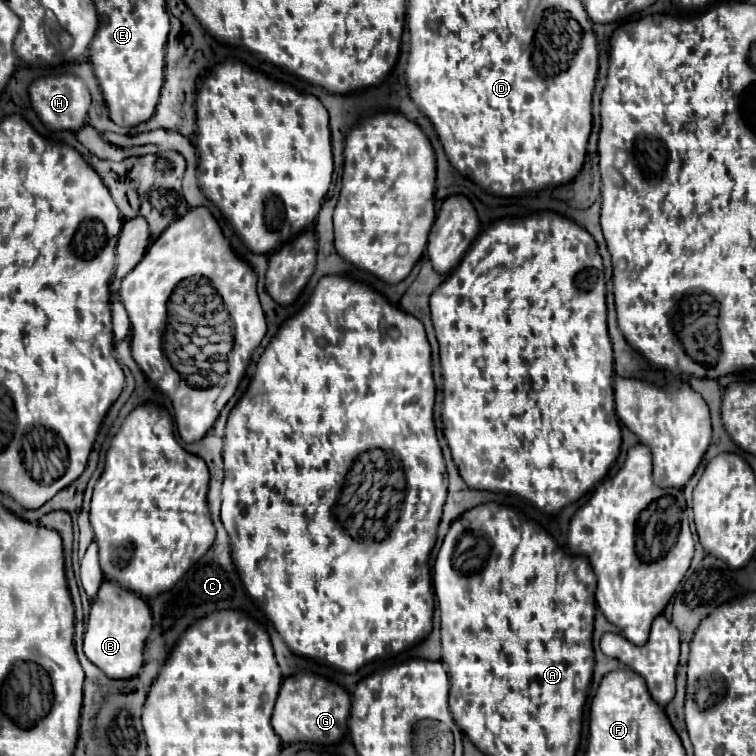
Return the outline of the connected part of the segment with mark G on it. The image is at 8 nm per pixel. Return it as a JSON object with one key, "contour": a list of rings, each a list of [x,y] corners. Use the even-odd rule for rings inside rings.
{"contour":[[[298,672],[282,682],[272,714],[272,728],[284,744],[338,744],[348,730],[348,714],[350,694],[342,686],[312,672]]]}

